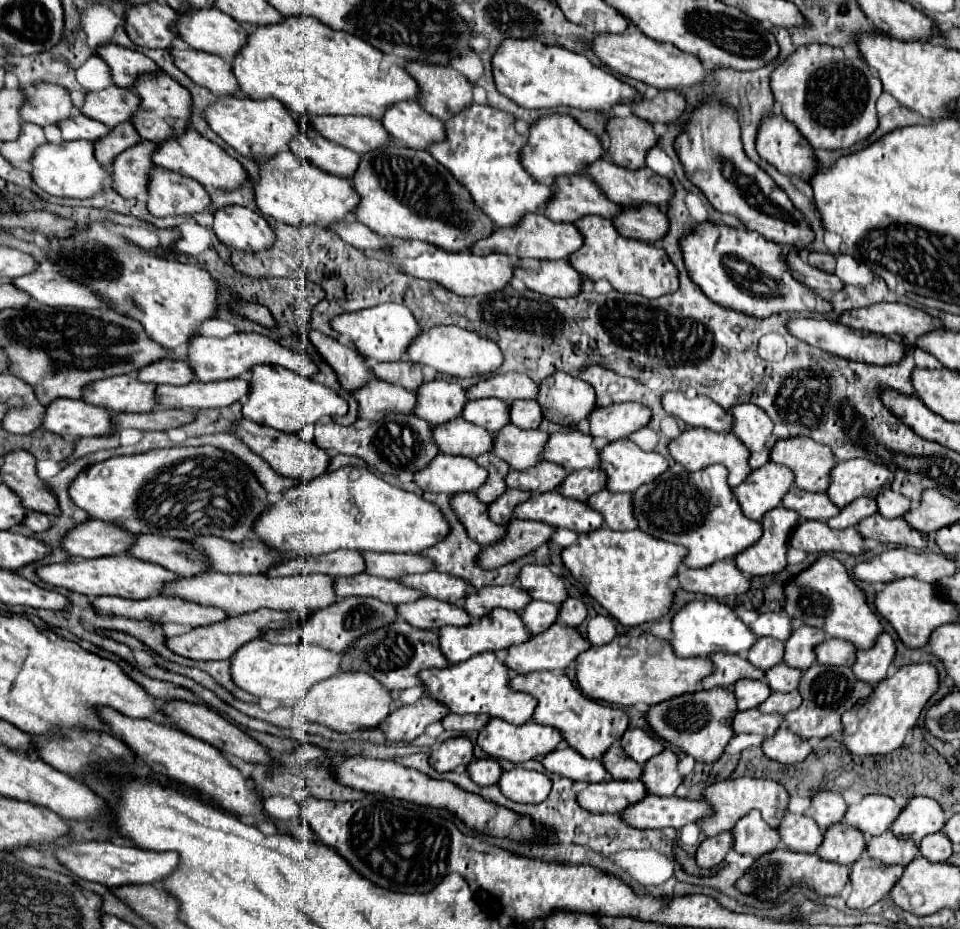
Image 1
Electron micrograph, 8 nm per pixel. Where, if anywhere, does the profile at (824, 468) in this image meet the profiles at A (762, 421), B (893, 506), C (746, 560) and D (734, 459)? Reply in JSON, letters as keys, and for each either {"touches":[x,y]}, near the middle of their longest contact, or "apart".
{"A":{"touches":[771,450]},"B":"apart","C":"apart","D":"apart"}

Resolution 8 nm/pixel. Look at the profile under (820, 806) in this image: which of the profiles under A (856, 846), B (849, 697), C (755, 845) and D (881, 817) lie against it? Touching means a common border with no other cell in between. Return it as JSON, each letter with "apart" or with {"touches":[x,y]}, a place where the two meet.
{"A":{"touches":[831,826]},"B":"apart","C":"apart","D":{"touches":[845,812]}}

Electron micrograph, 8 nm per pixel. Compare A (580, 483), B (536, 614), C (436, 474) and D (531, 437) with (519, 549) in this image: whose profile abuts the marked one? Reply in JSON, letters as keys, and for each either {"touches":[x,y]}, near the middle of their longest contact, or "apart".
{"A":"apart","B":"apart","C":"apart","D":"apart"}

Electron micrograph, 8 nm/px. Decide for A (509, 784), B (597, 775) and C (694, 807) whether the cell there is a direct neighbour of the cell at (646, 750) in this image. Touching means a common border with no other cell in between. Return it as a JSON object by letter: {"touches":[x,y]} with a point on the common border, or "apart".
{"A":"apart","B":"apart","C":"apart"}

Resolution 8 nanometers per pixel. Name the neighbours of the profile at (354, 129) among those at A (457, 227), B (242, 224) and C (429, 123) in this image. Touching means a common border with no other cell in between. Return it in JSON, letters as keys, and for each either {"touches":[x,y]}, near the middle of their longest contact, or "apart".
{"A":{"touches":[375,148]},"B":"apart","C":{"touches":[385,130]}}

